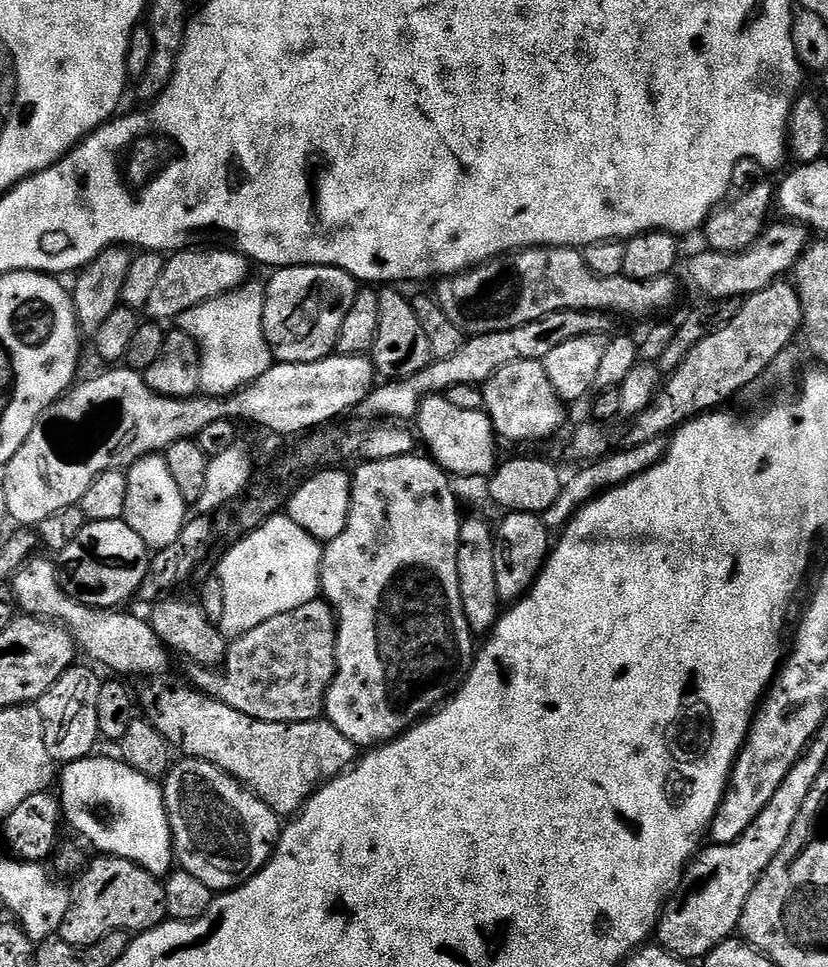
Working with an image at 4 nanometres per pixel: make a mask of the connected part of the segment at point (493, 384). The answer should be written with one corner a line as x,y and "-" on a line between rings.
519,360
502,366
483,385
483,411
488,413
496,428
497,437
508,440
544,440
564,424
565,401
550,386
543,363
539,360

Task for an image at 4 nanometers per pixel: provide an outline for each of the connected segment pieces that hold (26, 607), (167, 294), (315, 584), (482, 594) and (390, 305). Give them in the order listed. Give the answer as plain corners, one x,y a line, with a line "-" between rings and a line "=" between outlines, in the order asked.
33,558
20,567
10,581
16,607
21,613
41,620
53,621
71,632
79,651
92,660
105,664
109,673
124,676
144,676
140,678
160,678
168,668
169,649
165,648
158,634
154,634
151,623
140,616
131,616
128,610
105,610
89,608
79,604
60,585
58,568
48,560
=
189,246
179,252
171,253
165,259
162,278
158,278
158,282
155,283
146,307
146,312
152,315
149,317
153,321
175,321
186,310
197,308
202,302
225,296
228,292
243,287
253,275
253,265
248,257
236,251
235,247
200,247
=
279,515
270,516
264,521
263,528
256,528
254,531
241,535
240,541
225,554
220,560
220,569
218,575
225,586
233,586
232,584
260,584
264,580
264,534
267,532
276,532
276,552
280,557
276,560
276,584
280,588
288,587
289,592
285,594
284,601
281,602
278,597
264,596
257,602
257,612
244,612
240,616
240,620
232,620
233,618
225,618
220,621
218,627
225,636
235,638
241,636
244,632
249,632
254,626
258,626
262,622
266,622
270,618
274,618
279,612
289,612
298,606
302,606
306,602
317,599
321,595
320,591
320,563
324,557
324,550
321,541
314,539
310,534
306,534
306,530
302,530
302,526
298,526
298,522
287,518
281,518
=
465,515
458,530
458,582
462,594
462,610
473,637
484,638
492,631
502,611
498,594
498,577
494,570
494,542
496,533
493,525
480,516
=
399,287
379,289
378,332
370,353
375,375
385,381
407,380
409,376
418,374
418,370
426,370
434,359
430,340
426,338
426,330
422,330
422,322
418,322
418,314
414,314
411,299
407,295
404,297
396,288

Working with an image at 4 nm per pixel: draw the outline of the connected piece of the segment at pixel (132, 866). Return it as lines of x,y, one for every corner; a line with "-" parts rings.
103,854
95,858
88,869
85,867
75,877
76,885
71,885
68,909
60,923
60,939
70,942
70,946
85,948
111,932
139,934
165,923
166,894
157,877
126,858

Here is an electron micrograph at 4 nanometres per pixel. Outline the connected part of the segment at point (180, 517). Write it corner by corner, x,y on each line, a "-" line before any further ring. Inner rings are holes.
153,454
136,461
127,469
127,474
124,523
134,530
134,534
138,534
138,538
142,538
150,550
170,546
170,542
178,538
186,519
186,505
170,474
170,466
166,466
163,455

